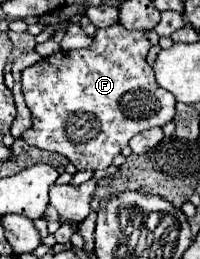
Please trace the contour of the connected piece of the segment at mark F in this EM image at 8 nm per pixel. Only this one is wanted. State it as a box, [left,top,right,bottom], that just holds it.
[22,23,176,169]

